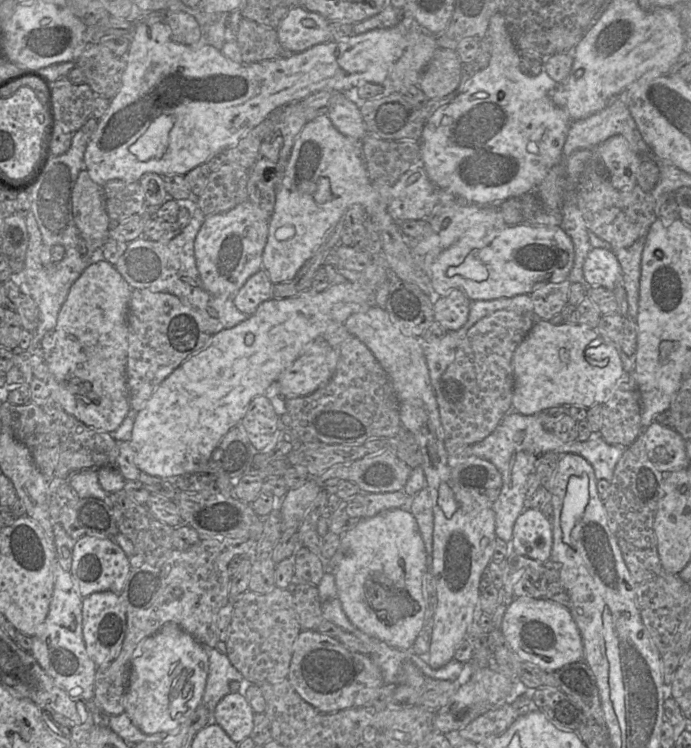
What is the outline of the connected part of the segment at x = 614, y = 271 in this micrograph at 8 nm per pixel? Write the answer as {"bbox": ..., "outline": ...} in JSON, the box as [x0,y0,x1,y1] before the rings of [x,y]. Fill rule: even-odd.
{"bbox":[583,248,622,291],"outline":[[[592,248],[583,263],[583,275],[586,286],[602,286],[612,291],[622,284],[621,266],[609,249]]]}

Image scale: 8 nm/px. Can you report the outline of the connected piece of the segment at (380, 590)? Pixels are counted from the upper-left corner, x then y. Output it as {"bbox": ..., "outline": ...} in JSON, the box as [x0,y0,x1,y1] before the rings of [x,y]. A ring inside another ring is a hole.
{"bbox":[334,509,427,648],"outline":[[[390,509],[365,518],[341,536],[340,547],[342,559],[334,576],[350,622],[393,648],[411,648],[424,627],[427,612],[423,587],[427,553],[413,514]]]}

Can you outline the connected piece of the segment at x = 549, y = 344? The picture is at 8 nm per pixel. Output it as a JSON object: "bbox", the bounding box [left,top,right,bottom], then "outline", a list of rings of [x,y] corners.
{"bbox":[512,320,625,415],"outline":[[[537,320],[517,346],[513,354],[512,369],[512,410],[523,415],[535,415],[555,406],[578,405],[588,409],[602,405],[625,374],[617,347],[611,340],[592,328],[566,323],[552,325],[547,320]]]}

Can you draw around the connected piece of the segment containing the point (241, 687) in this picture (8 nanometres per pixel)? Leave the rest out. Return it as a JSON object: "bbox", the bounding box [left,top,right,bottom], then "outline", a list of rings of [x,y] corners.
{"bbox":[202,645,247,720],"outline":[[[208,645],[203,646],[208,655],[209,667],[202,705],[211,712],[213,720],[213,712],[218,702],[231,692],[238,692],[245,696],[247,682],[225,653]]]}

